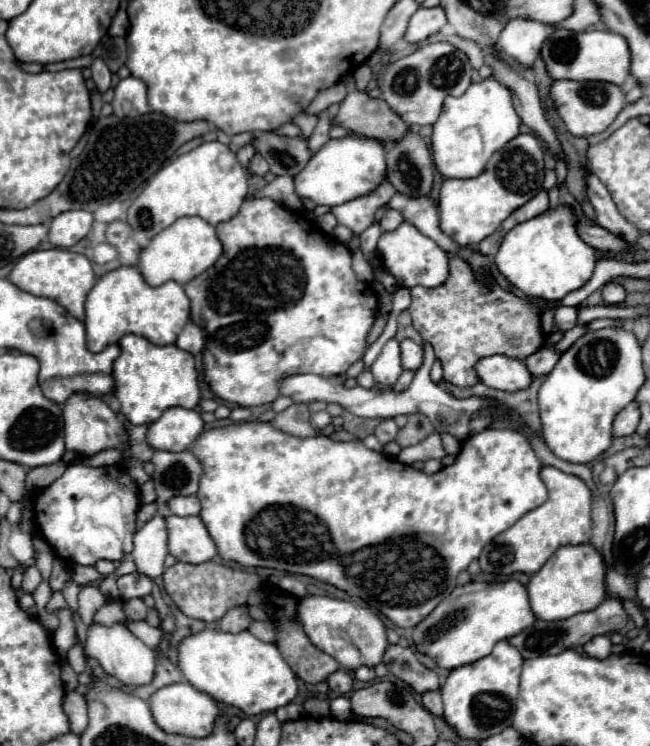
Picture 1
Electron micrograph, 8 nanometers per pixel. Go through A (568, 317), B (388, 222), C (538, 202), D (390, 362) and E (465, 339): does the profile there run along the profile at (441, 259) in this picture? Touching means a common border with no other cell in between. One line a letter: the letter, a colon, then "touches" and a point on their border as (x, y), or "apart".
A: apart
B: touches (393, 229)
C: apart
D: apart
E: touches (437, 285)

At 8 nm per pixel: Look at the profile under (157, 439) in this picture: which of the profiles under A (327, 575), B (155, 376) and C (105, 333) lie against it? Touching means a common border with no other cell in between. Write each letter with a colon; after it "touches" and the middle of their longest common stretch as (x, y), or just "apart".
A: touches (198, 437)
B: touches (171, 407)
C: apart

